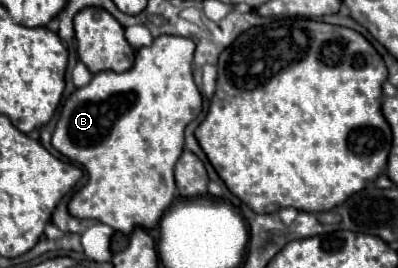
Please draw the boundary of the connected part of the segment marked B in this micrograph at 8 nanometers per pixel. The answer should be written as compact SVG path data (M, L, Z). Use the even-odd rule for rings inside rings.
M159 35L159 37L153 39L151 45L137 49L137 53L135 53L135 63L133 63L133 67L131 67L129 71L125 71L125 73L113 73L113 71L97 73L97 75L93 75L93 79L91 79L89 85L75 89L75 91L65 99L65 103L63 103L63 107L61 107L61 113L59 113L59 121L57 121L55 133L53 133L53 139L51 139L51 145L53 145L61 155L65 155L65 157L69 157L71 161L79 163L79 165L87 171L87 175L89 175L87 183L71 197L71 201L69 201L69 205L67 205L67 209L69 209L69 213L71 213L73 217L77 217L77 219L97 219L97 221L101 221L101 223L105 223L105 225L109 225L109 227L113 227L113 229L125 233L125 235L129 235L135 227L151 229L151 227L157 225L157 221L161 219L163 211L171 205L173 195L175 195L173 167L175 167L175 161L179 159L179 155L181 155L181 151L183 151L183 129L185 129L185 127L197 117L197 113L201 111L201 93L199 93L199 89L197 89L197 85L195 85L195 81L193 81L193 69L191 69L191 65L193 65L193 51L195 51L195 43L193 43L191 39L187 39L187 37L179 37L179 35Z

